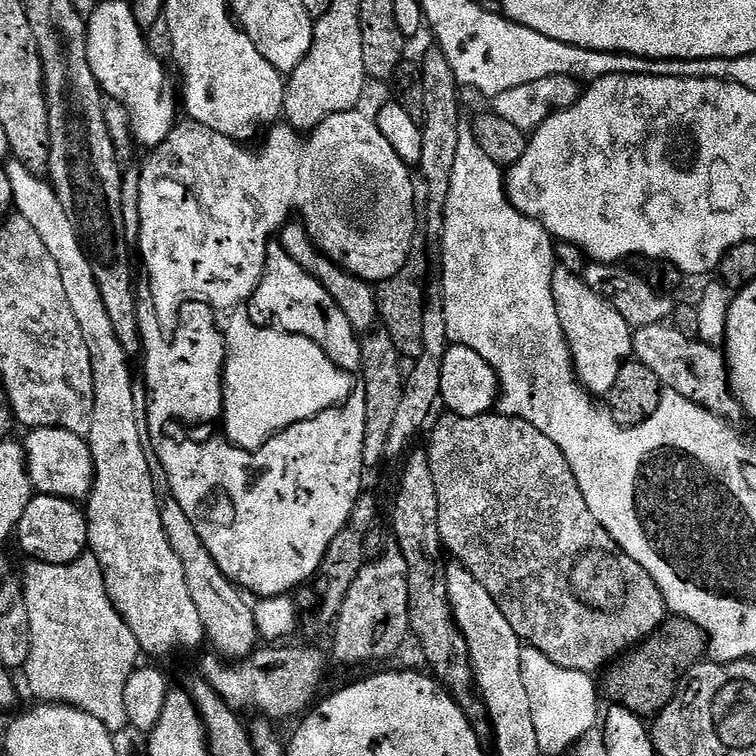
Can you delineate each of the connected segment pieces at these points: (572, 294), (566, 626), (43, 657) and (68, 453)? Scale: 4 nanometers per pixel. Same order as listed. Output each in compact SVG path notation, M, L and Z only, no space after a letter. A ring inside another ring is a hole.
M564 266L557 267L553 274L553 296L557 304L558 318L561 319L565 340L572 352L572 366L577 380L589 389L604 387L611 389L618 378L622 366L629 363L633 355L631 324L614 310L610 302L606 302L579 275L576 276Z
M452 414L447 418L449 420L435 421L437 424L432 432L432 441L428 444L428 456L426 452L426 464L428 460L432 470L430 483L436 486L440 493L440 532L443 547L452 551L456 555L453 557L467 567L470 574L490 592L490 597L494 598L501 608L502 614L506 616L520 641L529 649L542 653L553 664L562 666L564 670L596 674L596 671L599 673L607 669L609 664L625 652L657 632L669 615L664 595L660 593L659 586L650 578L650 574L642 570L642 566L630 559L614 541L608 539L606 529L597 522L594 514L590 514L590 506L586 506L586 498L582 498L582 490L574 478L570 462L566 460L566 454L562 454L562 450L550 438L546 438L546 434L542 434L542 430L538 430L530 422L519 420L517 416Z
M86 552L72 564L33 563L33 568L22 577L26 610L29 612L29 630L32 650L24 664L22 675L28 679L28 688L40 702L68 704L98 718L113 734L128 728L129 712L126 704L126 682L138 667L136 659L142 656L138 638L120 617L120 611L108 597L104 572L96 555Z
M34 428L27 435L22 443L35 491L73 502L87 501L96 479L96 463L92 460L92 448L87 439L65 428Z

